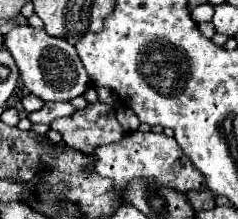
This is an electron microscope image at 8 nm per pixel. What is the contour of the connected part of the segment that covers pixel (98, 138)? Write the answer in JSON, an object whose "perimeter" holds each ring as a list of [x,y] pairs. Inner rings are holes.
{"perimeter":[[[94,103],[70,117],[54,119],[50,123],[50,129],[58,131],[68,147],[86,155],[94,153],[94,149],[102,145],[116,143],[124,137],[124,129],[116,121],[114,109],[104,103]]]}

